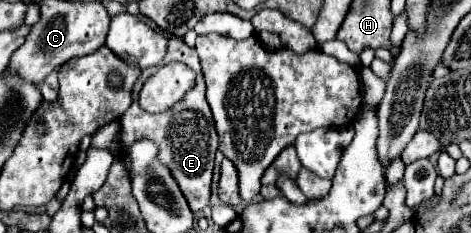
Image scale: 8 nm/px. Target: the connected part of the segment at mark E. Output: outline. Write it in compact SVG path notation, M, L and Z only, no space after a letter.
M171 37L163 61L165 63L169 63L169 61L181 61L187 67L191 67L193 71L197 71L199 73L197 85L191 91L187 91L187 95L183 97L183 101L175 103L171 109L167 109L163 113L157 113L157 115L149 115L149 113L145 113L139 107L137 93L143 87L141 83L145 83L147 77L153 75L159 69L159 65L143 69L141 77L137 79L137 83L133 87L135 89L133 103L127 109L127 113L123 115L123 119L121 119L121 135L119 135L121 157L123 157L123 163L125 163L125 169L131 173L131 159L129 159L131 145L135 145L135 141L141 141L143 137L147 137L149 141L157 141L157 145L159 145L159 161L163 161L163 165L167 165L167 169L171 169L171 175L175 177L175 181L177 181L181 193L185 195L191 211L197 213L197 211L205 209L207 203L209 203L213 159L215 159L215 153L217 153L219 137L217 137L217 129L215 129L215 123L213 123L213 115L211 115L209 103L205 101L205 81L201 77L201 65L199 65L199 57L197 57L195 49L187 47L183 43L183 39L179 39L179 37Z

